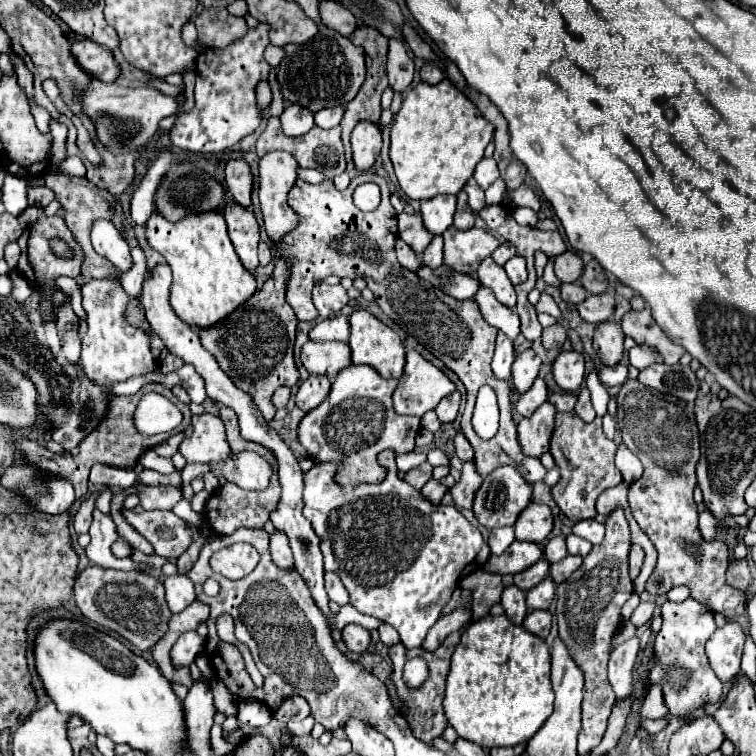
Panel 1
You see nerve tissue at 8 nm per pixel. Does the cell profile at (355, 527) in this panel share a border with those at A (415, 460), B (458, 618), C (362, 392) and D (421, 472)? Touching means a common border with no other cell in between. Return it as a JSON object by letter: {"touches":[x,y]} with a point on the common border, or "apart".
{"A":{"touches":[396,463]},"B":{"touches":[429,630]},"C":{"touches":[337,482]},"D":{"touches":[411,484]}}

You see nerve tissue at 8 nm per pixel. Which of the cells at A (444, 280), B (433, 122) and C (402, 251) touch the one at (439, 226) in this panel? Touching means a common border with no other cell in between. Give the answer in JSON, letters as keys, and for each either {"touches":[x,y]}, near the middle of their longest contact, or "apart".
{"A":"apart","B":{"touches":[438,195]},"C":"apart"}

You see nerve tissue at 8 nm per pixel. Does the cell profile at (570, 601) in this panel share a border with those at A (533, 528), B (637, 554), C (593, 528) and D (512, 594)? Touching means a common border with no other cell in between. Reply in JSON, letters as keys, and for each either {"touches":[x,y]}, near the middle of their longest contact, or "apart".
{"A":"apart","B":{"touches":[628,563]},"C":{"touches":[604,534]},"D":"apart"}

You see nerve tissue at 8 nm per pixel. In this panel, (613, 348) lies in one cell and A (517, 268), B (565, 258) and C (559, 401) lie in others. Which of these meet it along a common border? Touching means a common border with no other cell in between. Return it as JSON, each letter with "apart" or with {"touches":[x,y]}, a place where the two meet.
{"A":"apart","B":"apart","C":"apart"}

